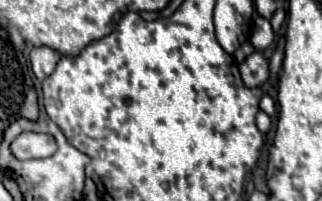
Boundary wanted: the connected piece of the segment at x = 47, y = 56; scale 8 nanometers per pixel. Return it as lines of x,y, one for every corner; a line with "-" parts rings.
34,47
34,49
30,51
30,63
32,63
34,75
36,75
40,81
46,79
46,77
54,71
54,67
56,67
56,63
58,63
60,57
62,57
62,55
60,55
58,51
54,51
52,47

